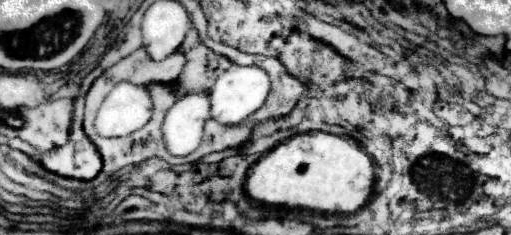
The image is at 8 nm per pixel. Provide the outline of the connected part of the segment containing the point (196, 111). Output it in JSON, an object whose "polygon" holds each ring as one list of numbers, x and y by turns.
{"polygon":[[185,94,169,108,163,122,163,136,173,156,187,156,197,150,203,138,203,126,209,120,209,110,207,94]]}

